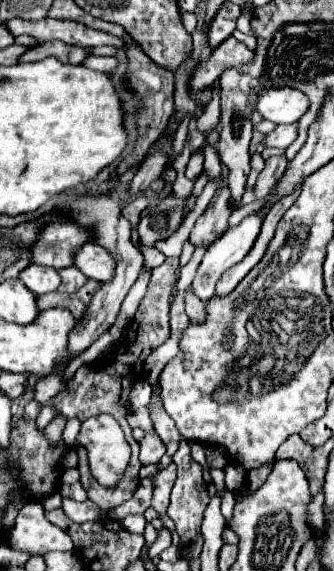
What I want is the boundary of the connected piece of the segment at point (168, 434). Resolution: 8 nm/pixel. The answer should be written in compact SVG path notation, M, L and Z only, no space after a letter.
M153 397L147 409L149 409L151 417L153 417L157 435L159 435L161 441L167 445L167 455L173 455L173 453L179 449L179 441L181 441L181 433L179 433L179 429L175 427L175 421L165 413L161 399L155 399L155 397Z

